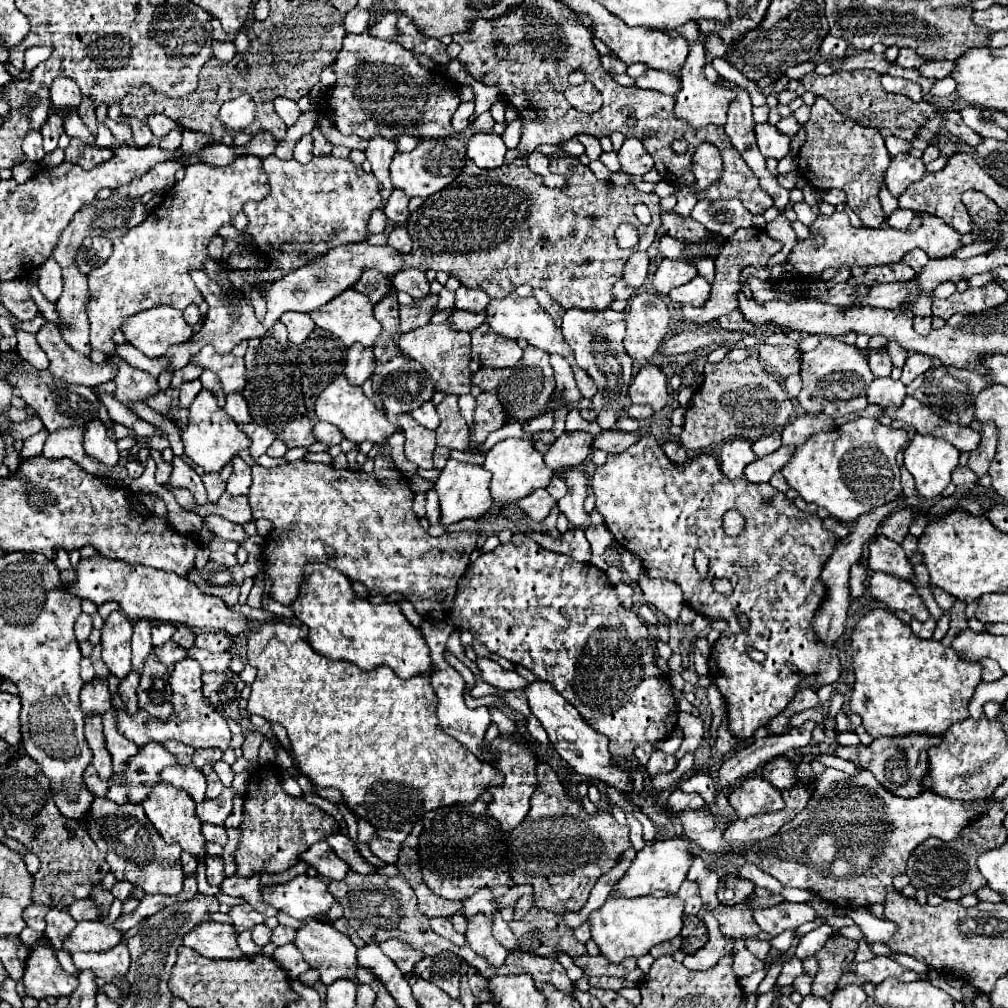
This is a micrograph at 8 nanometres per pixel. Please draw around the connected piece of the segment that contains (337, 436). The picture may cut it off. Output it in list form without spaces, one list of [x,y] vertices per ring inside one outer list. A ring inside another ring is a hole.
[[[317,423],[317,425],[313,427],[313,435],[315,435],[315,439],[317,439],[319,443],[325,443],[327,447],[339,445],[341,439],[343,439],[343,435],[339,433],[339,429],[333,427],[333,425],[327,425],[327,423]]]

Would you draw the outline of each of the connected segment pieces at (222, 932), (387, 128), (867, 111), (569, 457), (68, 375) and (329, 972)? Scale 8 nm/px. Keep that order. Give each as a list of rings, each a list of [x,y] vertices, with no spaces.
[[[203,921],[183,937],[183,945],[195,949],[209,959],[239,959],[243,953],[239,951],[235,937],[237,933],[233,935],[231,925]]]
[[[369,31],[349,33],[333,63],[333,71],[337,75],[335,87],[327,91],[321,103],[331,109],[333,121],[343,135],[359,135],[363,139],[371,139],[371,135],[383,135],[385,139],[397,139],[399,135],[433,139],[453,133],[451,117],[461,103],[455,87],[443,73],[421,67],[413,53],[399,47],[399,43],[379,39]]]
[[[855,69],[855,71],[843,71],[843,73],[831,73],[831,75],[819,75],[819,73],[807,73],[803,77],[803,85],[807,91],[815,95],[823,95],[839,113],[847,115],[849,119],[855,119],[855,123],[863,127],[887,127],[895,137],[901,139],[915,139],[915,127],[925,125],[931,131],[939,131],[943,115],[935,107],[935,103],[929,101],[911,101],[897,93],[883,91],[879,83],[881,75],[873,69]]]
[[[565,431],[543,455],[543,461],[555,473],[565,469],[575,469],[587,459],[591,451],[591,443],[593,443],[593,437],[585,431],[573,431],[573,433]]]
[[[45,321],[35,333],[35,337],[39,347],[49,357],[51,375],[57,379],[63,379],[65,383],[95,387],[99,383],[111,381],[117,373],[115,365],[109,365],[109,363],[95,365],[91,363],[89,357],[83,357],[71,351],[71,347],[63,341],[59,329],[51,321]]]
[[[305,919],[303,921],[303,927],[295,929],[295,941],[297,949],[301,951],[301,955],[307,959],[307,963],[313,967],[313,969],[319,969],[321,973],[321,981],[325,985],[337,981],[337,979],[351,979],[351,981],[357,981],[355,973],[357,973],[357,947],[353,945],[353,941],[339,933],[331,923],[327,921],[319,921],[319,919]]]

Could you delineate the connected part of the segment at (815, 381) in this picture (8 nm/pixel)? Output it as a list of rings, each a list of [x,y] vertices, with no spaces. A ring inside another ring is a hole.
[[[823,339],[813,351],[801,357],[801,379],[803,389],[797,397],[799,405],[807,413],[825,413],[837,419],[867,407],[867,387],[875,377],[869,371],[867,357],[861,355],[857,347],[837,339]]]

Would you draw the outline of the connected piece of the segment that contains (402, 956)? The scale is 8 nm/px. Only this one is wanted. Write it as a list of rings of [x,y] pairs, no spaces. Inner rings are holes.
[[[387,939],[383,943],[379,943],[381,951],[407,975],[413,971],[413,965],[423,957],[421,951],[415,951],[411,947],[407,947],[405,943],[397,941],[397,939]]]

